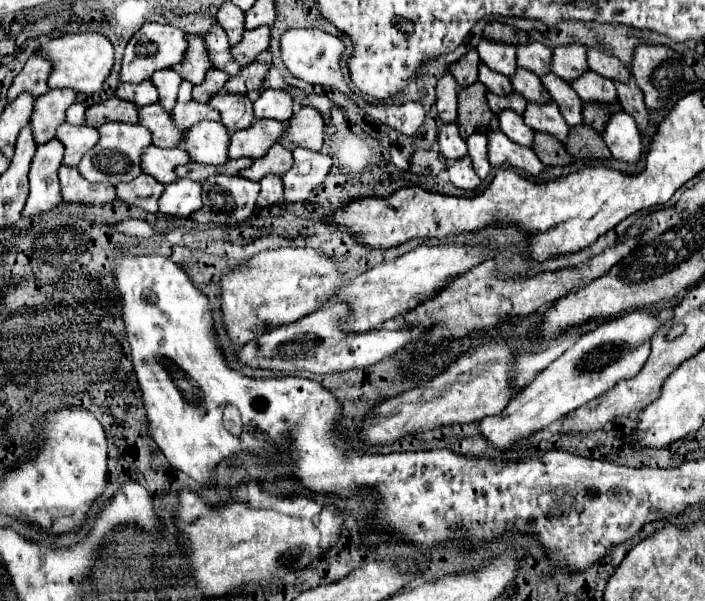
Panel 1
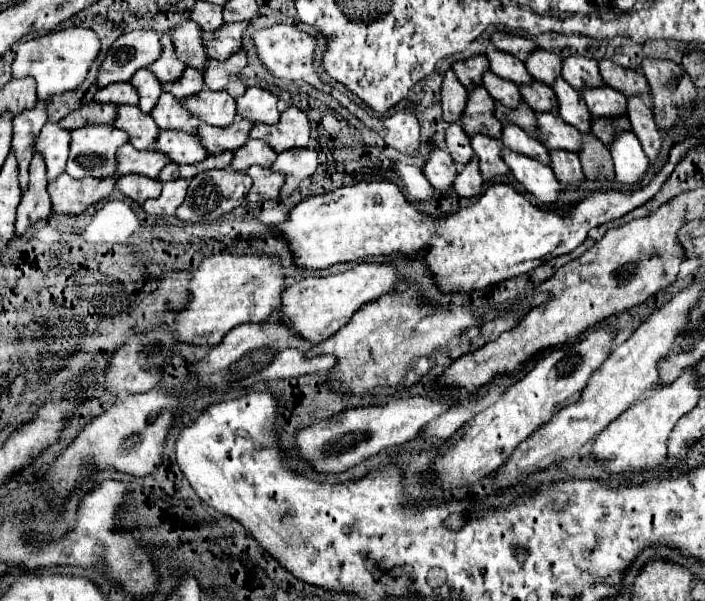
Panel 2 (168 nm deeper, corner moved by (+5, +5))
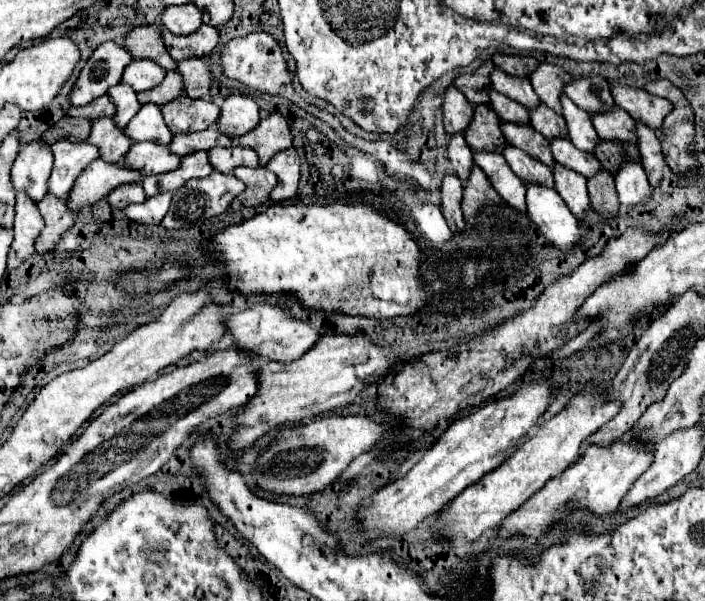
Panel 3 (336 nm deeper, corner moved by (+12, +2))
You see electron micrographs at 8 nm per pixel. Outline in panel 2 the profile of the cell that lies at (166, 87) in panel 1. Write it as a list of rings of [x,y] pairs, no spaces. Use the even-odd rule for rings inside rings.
[[[141,69],[139,73],[135,73],[129,83],[137,89],[139,93],[139,109],[143,113],[149,113],[153,107],[155,107],[155,101],[159,99],[159,95],[163,93],[163,85],[147,71],[147,69]]]

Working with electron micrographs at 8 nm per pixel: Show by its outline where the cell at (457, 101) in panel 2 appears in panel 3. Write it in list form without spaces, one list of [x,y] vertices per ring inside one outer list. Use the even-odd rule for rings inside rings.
[[[448,86],[444,92],[444,128],[448,134],[458,134],[466,130],[468,122],[472,120],[472,104],[466,100],[466,96],[456,88]]]

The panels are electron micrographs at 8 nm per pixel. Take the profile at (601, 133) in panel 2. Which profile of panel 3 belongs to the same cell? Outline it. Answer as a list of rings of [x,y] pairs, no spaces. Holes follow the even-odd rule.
[[[600,140],[596,144],[596,148],[594,148],[592,154],[598,158],[598,162],[602,164],[602,168],[606,168],[612,174],[620,168],[622,160],[636,160],[636,162],[640,160],[636,148],[634,148],[634,156],[628,156],[626,150],[624,150],[624,146],[620,142],[612,142],[612,140]]]

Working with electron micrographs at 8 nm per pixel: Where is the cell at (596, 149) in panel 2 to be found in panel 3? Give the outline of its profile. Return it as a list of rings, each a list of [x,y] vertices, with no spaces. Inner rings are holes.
[[[598,170],[594,176],[588,178],[588,192],[590,204],[602,218],[612,218],[618,214],[620,202],[616,198],[614,176],[608,170]]]

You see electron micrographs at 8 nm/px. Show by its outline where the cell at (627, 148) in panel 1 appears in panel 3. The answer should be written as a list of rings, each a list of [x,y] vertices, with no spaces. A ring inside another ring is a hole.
[[[630,160],[622,162],[622,166],[614,174],[614,180],[616,180],[620,204],[634,206],[638,202],[644,202],[644,198],[648,198],[650,194],[648,178],[638,162],[630,162]]]

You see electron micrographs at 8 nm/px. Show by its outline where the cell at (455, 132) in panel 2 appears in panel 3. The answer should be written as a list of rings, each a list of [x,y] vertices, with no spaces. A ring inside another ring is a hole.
[[[452,134],[450,136],[450,142],[448,142],[448,158],[452,162],[452,166],[456,168],[456,174],[460,180],[466,180],[472,166],[474,166],[474,160],[472,160],[472,150],[468,148],[466,140],[462,134]]]

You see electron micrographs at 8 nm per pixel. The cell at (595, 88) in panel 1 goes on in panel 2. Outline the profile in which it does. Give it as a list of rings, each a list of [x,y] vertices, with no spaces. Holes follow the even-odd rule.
[[[607,85],[599,89],[583,89],[581,95],[593,117],[609,115],[609,119],[613,119],[627,113],[627,97]]]

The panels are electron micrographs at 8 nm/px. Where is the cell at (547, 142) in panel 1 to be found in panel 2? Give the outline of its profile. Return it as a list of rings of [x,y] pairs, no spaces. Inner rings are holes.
[[[551,151],[551,169],[555,171],[559,183],[569,189],[577,189],[579,183],[585,179],[579,163],[579,155],[571,151]]]

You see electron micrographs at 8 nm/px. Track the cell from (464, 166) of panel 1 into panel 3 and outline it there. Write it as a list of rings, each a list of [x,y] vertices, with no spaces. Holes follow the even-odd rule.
[[[474,166],[470,172],[470,178],[464,186],[464,198],[462,198],[462,212],[466,218],[472,218],[478,214],[478,210],[486,204],[498,204],[500,196],[496,190],[492,190],[486,174]]]

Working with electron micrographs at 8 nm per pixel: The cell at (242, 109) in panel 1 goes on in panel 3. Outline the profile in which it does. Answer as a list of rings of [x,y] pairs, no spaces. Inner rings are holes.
[[[186,94],[164,104],[162,116],[174,134],[204,130],[220,118],[220,108],[214,102],[202,98],[190,98]]]

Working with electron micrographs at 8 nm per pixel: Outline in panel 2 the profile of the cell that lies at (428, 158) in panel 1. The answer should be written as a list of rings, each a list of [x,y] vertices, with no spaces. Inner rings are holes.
[[[433,149],[423,173],[427,177],[427,181],[441,193],[441,195],[449,195],[453,191],[453,179],[455,179],[455,161],[451,159],[451,155],[447,155],[441,149]]]

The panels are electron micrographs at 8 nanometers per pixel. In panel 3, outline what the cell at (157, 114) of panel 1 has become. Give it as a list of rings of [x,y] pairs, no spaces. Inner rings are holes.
[[[104,116],[92,122],[92,134],[88,138],[92,144],[100,146],[100,156],[106,162],[120,162],[122,156],[128,154],[132,140],[124,134],[122,128],[116,126],[114,116]]]

